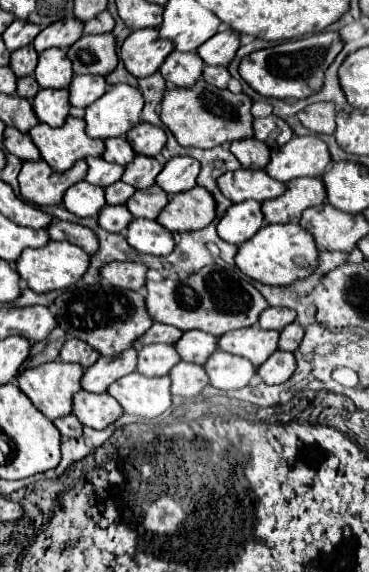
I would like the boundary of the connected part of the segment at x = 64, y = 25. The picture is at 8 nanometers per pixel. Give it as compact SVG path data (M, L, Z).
M65 18L41 30L41 34L33 40L33 46L37 52L43 52L53 46L67 50L81 36L83 36L83 22L79 22L77 18Z

